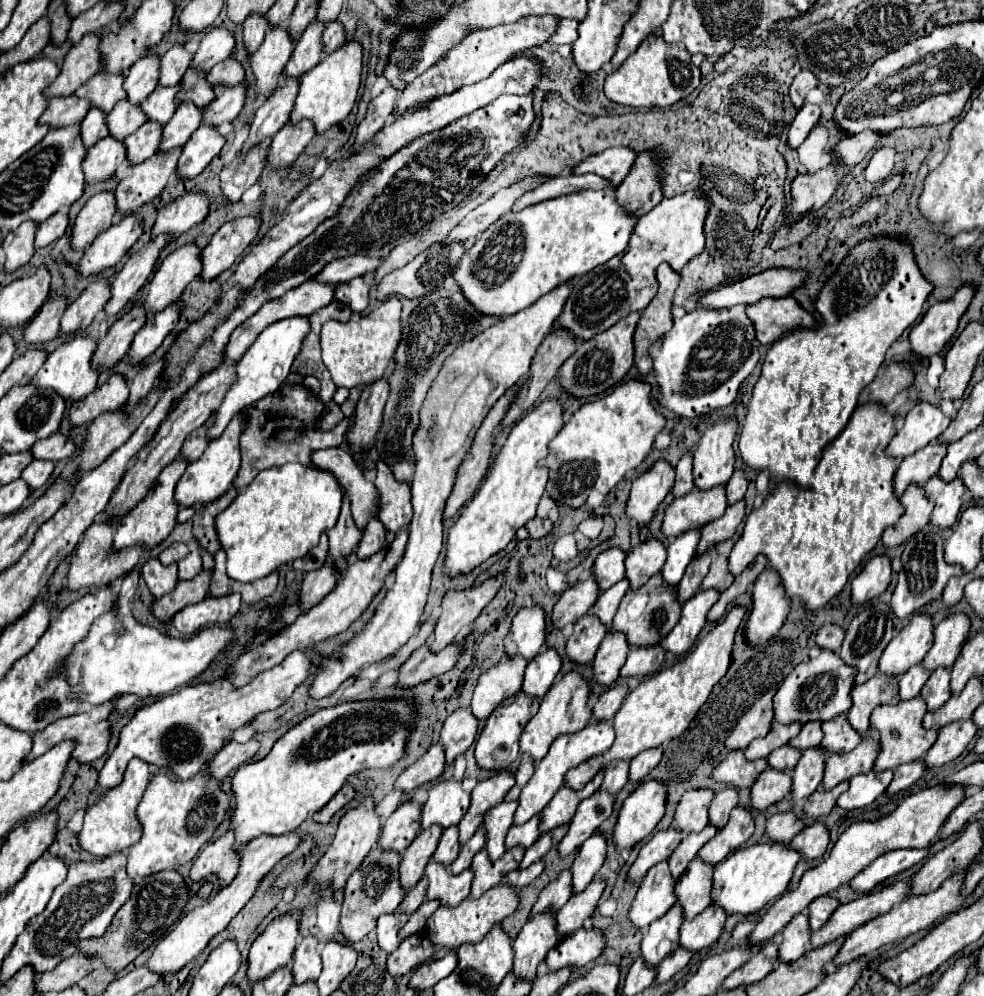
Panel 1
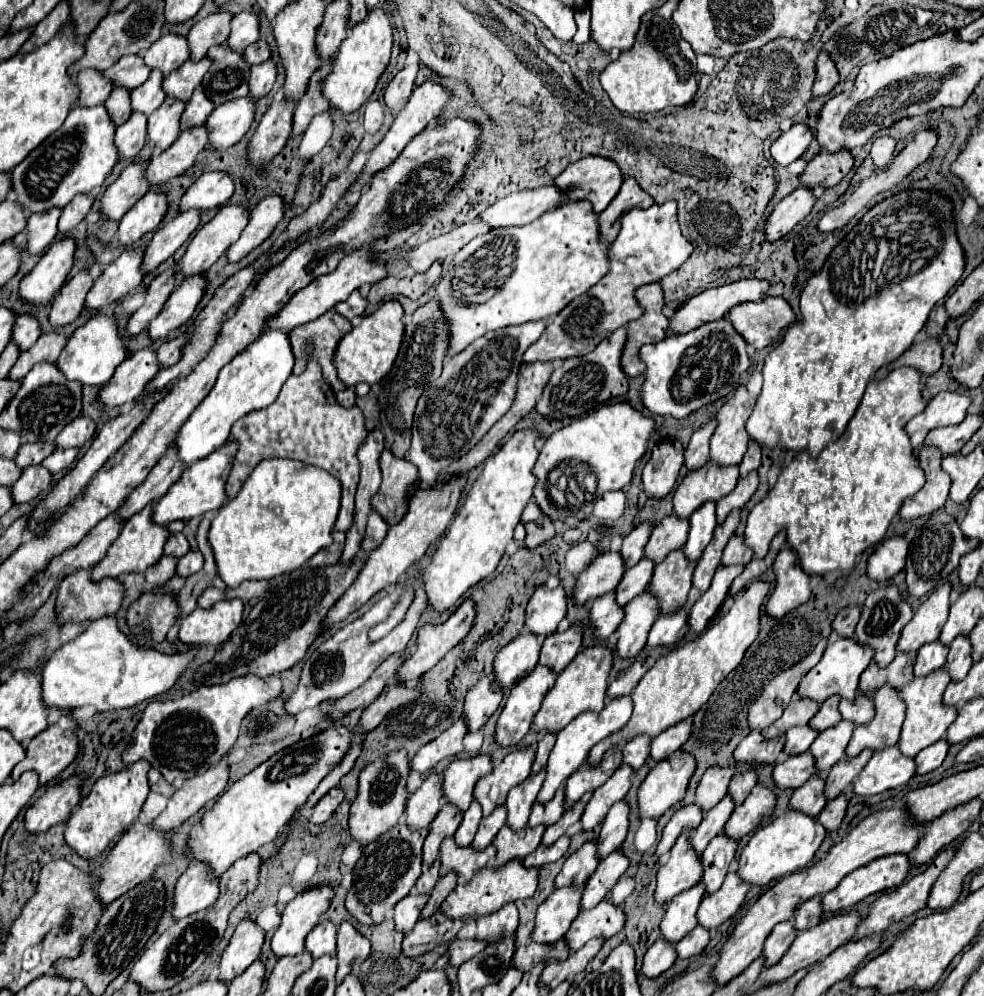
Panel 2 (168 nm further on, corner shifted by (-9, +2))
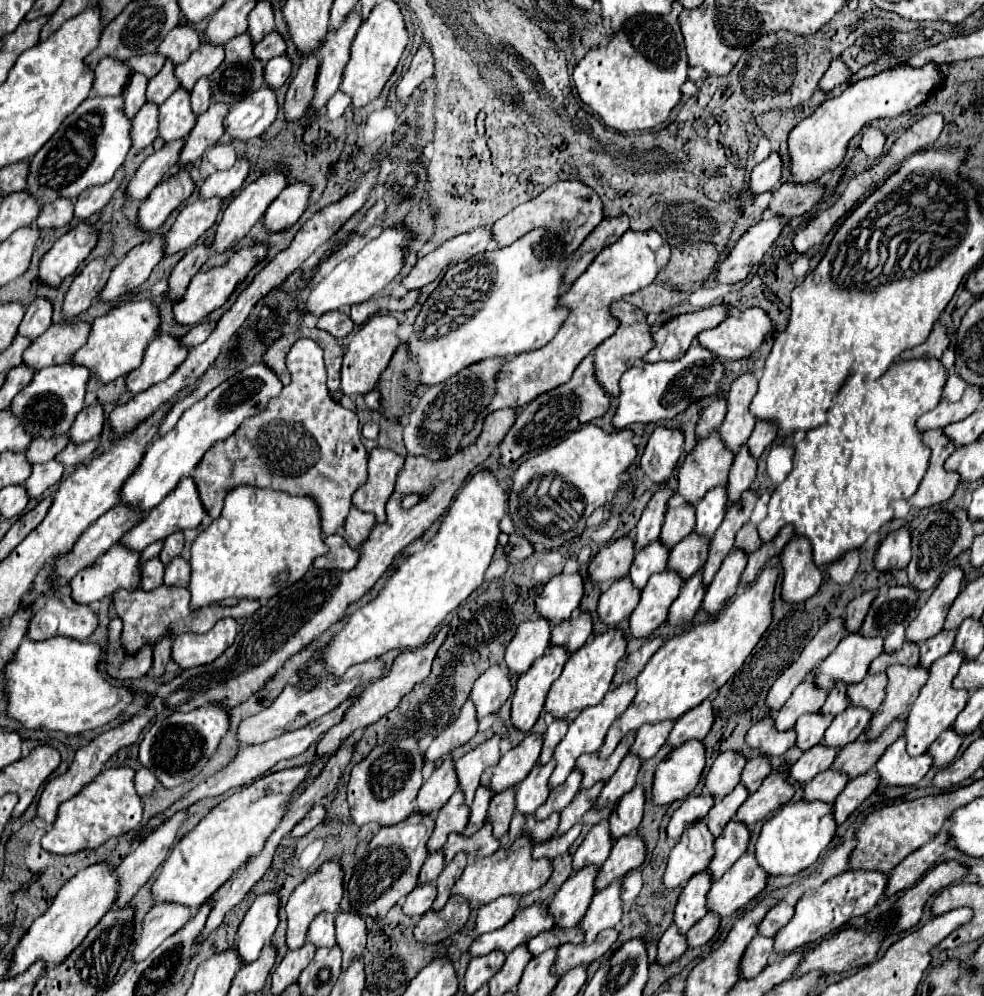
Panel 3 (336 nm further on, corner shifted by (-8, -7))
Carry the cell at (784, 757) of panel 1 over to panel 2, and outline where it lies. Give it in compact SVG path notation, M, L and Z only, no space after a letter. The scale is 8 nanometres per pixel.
M809 725L791 727L787 731L787 741L785 741L785 749L783 749L785 755L799 755L799 753L807 751L817 735L819 735L817 729L809 727Z

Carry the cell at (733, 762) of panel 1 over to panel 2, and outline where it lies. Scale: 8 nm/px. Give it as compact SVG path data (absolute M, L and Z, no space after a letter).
M753 729L735 751L735 761L747 763L747 765L761 765L761 763L775 763L779 759L779 753L783 751L785 735L779 735L775 739L765 739L759 729Z

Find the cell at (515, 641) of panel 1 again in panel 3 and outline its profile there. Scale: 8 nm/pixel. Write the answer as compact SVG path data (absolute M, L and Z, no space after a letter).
M558 574L554 576L536 598L536 612L550 622L550 626L560 624L570 618L578 608L584 592L584 580L580 574Z

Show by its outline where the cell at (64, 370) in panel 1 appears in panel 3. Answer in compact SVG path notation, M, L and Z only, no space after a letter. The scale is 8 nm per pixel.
M148 300L124 302L106 316L100 316L92 322L88 342L72 356L70 364L86 366L90 370L90 376L96 376L102 384L114 382L116 378L126 376L140 366L146 346L156 336L158 322L158 310Z

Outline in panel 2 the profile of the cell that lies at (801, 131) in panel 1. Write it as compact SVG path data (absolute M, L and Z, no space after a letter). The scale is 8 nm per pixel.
M793 125L789 131L781 133L781 137L771 145L769 155L777 165L789 165L799 159L813 139L813 131L805 125Z

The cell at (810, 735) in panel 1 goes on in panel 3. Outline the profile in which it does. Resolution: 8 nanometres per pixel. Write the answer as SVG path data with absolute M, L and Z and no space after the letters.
M836 684L830 694L826 704L820 708L820 714L830 714L830 716L838 716L838 712L844 712L848 708L848 698L846 698L846 688L844 684Z

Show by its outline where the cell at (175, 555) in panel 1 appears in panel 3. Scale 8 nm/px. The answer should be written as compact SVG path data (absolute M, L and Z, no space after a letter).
M174 532L172 536L168 536L164 540L164 548L160 552L162 564L170 564L172 558L176 558L176 556L182 554L182 550L184 550L184 534L182 532Z

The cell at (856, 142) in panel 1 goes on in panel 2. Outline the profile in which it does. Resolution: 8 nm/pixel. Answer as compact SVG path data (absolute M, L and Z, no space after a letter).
M821 151L815 159L807 163L799 175L799 185L803 187L833 187L837 185L847 171L853 167L853 155L849 151L839 151L837 155L825 155Z

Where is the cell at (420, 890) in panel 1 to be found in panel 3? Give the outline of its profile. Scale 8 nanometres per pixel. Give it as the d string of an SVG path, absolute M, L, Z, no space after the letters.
M442 850L440 852L434 852L434 854L428 854L428 858L426 858L426 862L424 862L422 870L420 870L418 882L420 884L434 882L440 876L442 870L444 870L444 854L442 854Z

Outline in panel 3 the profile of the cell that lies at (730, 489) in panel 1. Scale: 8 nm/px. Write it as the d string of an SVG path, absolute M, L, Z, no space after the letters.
M756 422L756 428L748 440L748 450L754 458L760 458L760 454L766 450L766 446L776 438L776 432L772 424L768 422Z

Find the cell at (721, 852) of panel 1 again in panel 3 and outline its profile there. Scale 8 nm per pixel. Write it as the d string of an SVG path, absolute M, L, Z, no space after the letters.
M788 768L782 772L772 772L762 782L762 786L740 806L734 818L746 826L752 826L758 820L764 820L770 814L774 814L784 804L788 804L792 796L794 796L794 788L788 778Z

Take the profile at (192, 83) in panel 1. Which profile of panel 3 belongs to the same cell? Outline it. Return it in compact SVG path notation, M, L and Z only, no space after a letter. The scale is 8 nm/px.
M240 34L224 44L226 60L210 76L210 92L214 102L234 104L244 100L248 92L262 88L264 62L252 56L252 40L248 34Z

